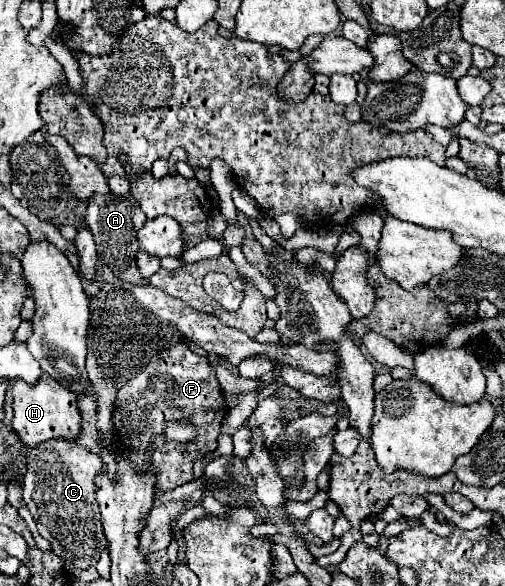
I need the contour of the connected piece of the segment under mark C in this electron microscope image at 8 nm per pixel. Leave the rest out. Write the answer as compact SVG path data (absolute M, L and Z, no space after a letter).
M48 439L38 447L32 447L26 457L28 469L22 481L24 501L38 523L40 535L52 543L58 557L70 559L76 569L94 567L106 547L94 483L94 477L102 471L104 463L86 447L66 439Z

